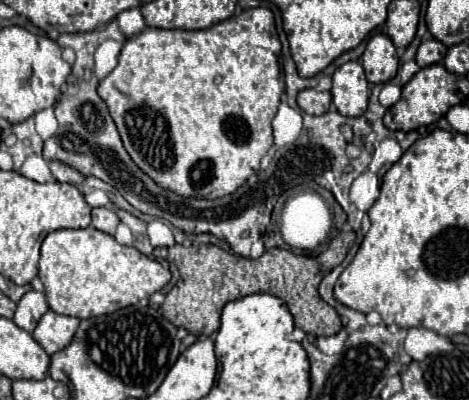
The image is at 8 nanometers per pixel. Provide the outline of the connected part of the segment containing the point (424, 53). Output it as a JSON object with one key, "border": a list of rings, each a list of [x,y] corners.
{"border":[[[429,38],[429,40],[423,40],[423,42],[421,42],[421,46],[419,46],[419,50],[417,50],[415,62],[419,64],[419,68],[431,66],[431,64],[435,64],[435,62],[443,62],[445,54],[447,54],[447,46],[445,46],[443,42],[435,40],[435,38]]]}

